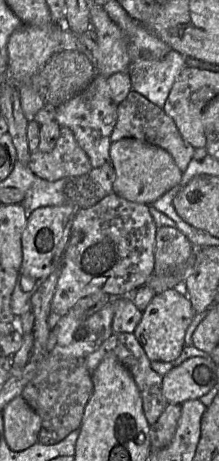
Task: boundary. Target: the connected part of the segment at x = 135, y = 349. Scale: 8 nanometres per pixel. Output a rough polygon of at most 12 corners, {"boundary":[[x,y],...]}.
{"boundary":[[113,333],[86,356],[90,375],[107,355],[131,373],[146,420],[168,405],[163,377],[133,333]]}

